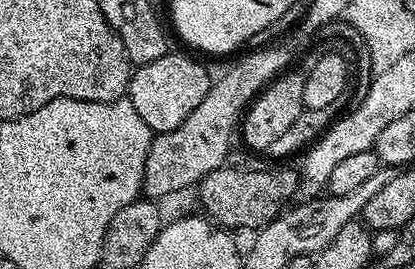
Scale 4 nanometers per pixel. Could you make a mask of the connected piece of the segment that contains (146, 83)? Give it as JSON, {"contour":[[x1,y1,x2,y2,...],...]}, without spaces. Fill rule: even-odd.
{"contour":[[167,54,156,58,156,62,137,65,133,69,128,89,128,98,132,106,136,106,136,114,144,118,151,133,157,134,176,130,200,102,208,94,212,76,206,73,206,68,198,60,190,56,173,56]]}

